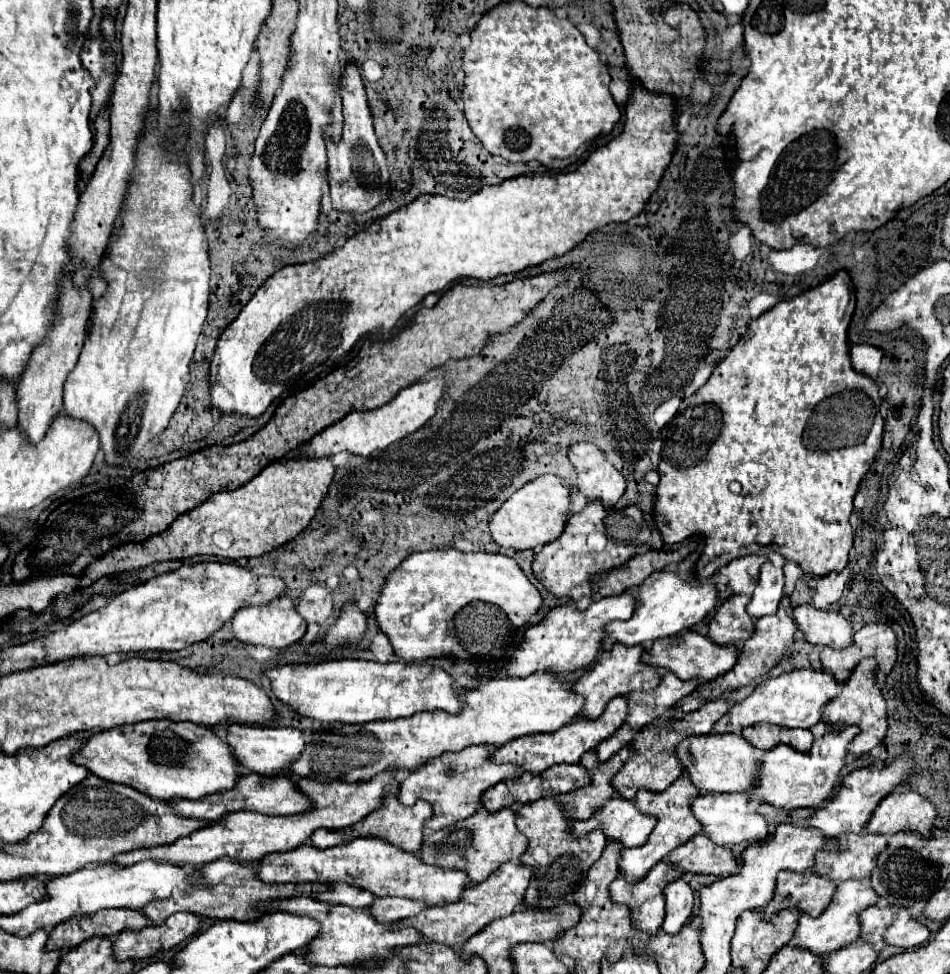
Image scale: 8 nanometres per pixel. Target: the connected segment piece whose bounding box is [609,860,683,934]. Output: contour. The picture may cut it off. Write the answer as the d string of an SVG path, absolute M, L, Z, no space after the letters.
M661 860L659 864L655 864L651 870L649 870L649 876L645 876L643 880L635 882L635 884L627 884L623 880L623 876L615 878L615 882L611 882L609 886L609 894L611 894L611 900L615 904L625 904L631 912L631 924L647 934L657 934L661 930L661 924L663 924L663 918L665 918L665 900L663 900L663 888L671 882L671 880L677 880L679 876L683 876L683 872L679 872L677 868L671 868L671 864L667 864L665 860Z

